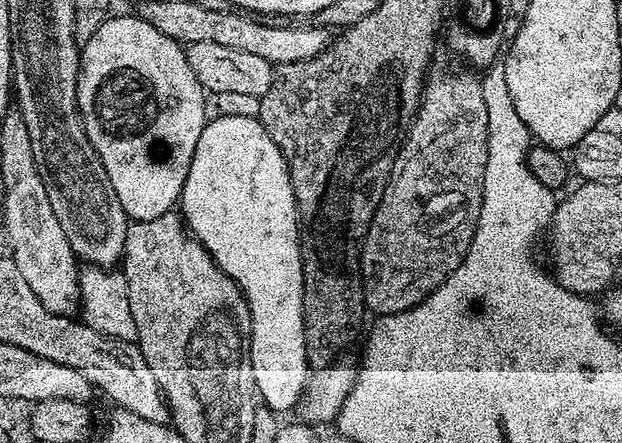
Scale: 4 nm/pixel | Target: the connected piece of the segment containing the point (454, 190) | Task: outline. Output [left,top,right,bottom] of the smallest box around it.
[360,65,488,317]

